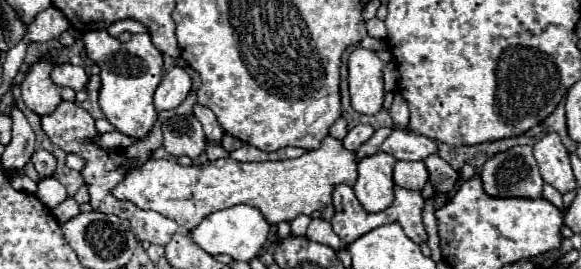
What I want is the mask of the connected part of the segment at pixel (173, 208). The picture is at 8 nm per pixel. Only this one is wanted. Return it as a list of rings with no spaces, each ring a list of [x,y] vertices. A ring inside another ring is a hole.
[[[332,136],[322,140],[322,146],[312,152],[304,152],[294,160],[268,160],[268,162],[236,162],[232,158],[206,162],[202,166],[180,166],[170,160],[144,162],[142,168],[132,170],[124,182],[120,182],[112,194],[118,200],[130,200],[138,208],[156,210],[176,220],[186,230],[200,224],[204,216],[216,210],[224,210],[236,204],[248,204],[262,212],[270,224],[290,222],[300,214],[310,216],[316,210],[324,210],[332,202],[332,190],[338,184],[352,186],[356,182],[358,158],[356,152],[344,148],[344,144]]]

